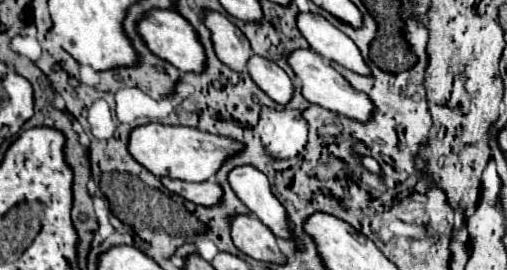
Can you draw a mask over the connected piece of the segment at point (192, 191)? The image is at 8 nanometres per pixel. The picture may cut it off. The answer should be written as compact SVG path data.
M164 177L162 179L164 187L170 189L172 193L196 203L196 205L202 205L202 207L212 207L212 205L218 205L222 201L222 187L220 187L220 181L216 177L204 181L204 183L188 183L188 181L174 181L174 179L168 179Z

